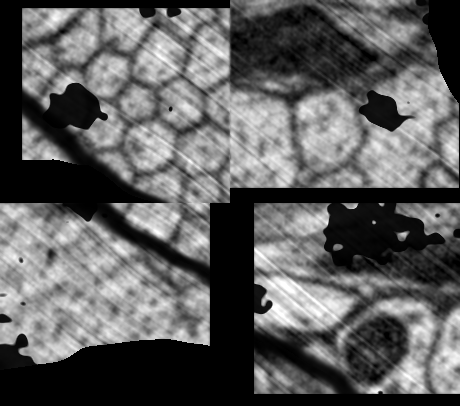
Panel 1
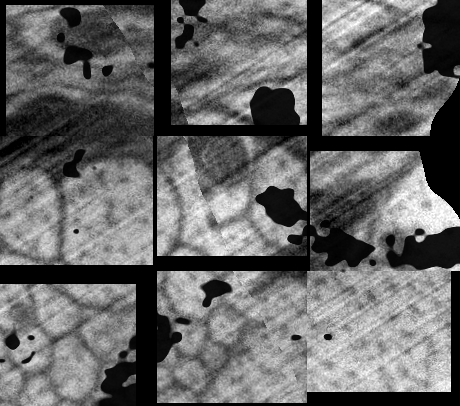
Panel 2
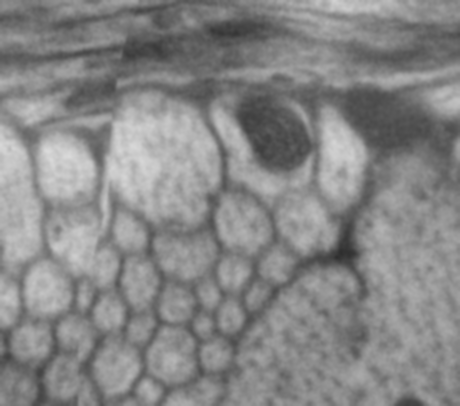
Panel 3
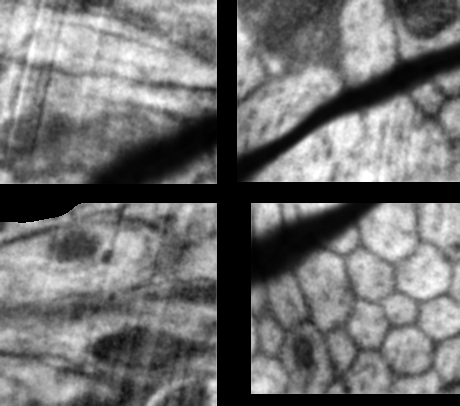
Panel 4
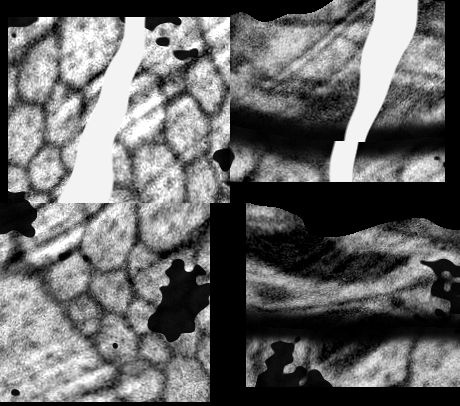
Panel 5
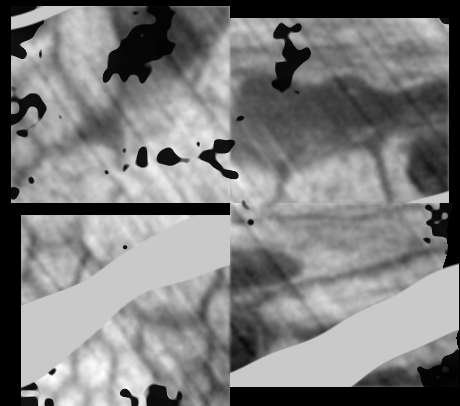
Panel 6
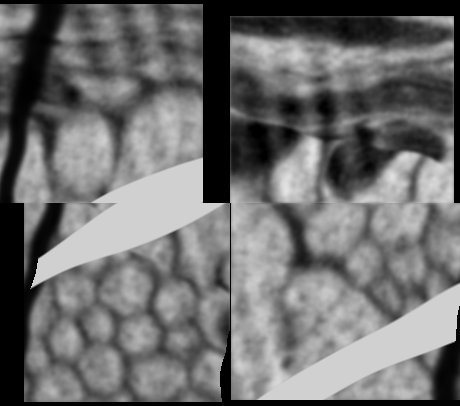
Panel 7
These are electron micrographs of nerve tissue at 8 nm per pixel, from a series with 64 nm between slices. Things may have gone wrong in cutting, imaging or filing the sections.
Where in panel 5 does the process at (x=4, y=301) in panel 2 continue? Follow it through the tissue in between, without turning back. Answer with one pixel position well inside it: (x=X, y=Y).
(x=88, y=35)

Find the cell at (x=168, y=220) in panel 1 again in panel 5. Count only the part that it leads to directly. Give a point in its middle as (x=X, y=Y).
(x=107, y=238)

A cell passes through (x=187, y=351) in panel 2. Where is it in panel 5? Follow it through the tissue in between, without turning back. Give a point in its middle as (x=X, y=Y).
(x=110, y=291)

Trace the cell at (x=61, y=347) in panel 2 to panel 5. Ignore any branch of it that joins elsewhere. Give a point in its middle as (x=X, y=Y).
(x=23, y=134)

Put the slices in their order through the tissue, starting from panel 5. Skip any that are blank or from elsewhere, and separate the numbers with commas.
5, 7, 3, 4, 6, 1, 2

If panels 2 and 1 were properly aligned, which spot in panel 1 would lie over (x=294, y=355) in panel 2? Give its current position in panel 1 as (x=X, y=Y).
(x=70, y=301)

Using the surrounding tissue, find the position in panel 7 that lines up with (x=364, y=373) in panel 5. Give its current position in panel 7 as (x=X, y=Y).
(x=372, y=184)

